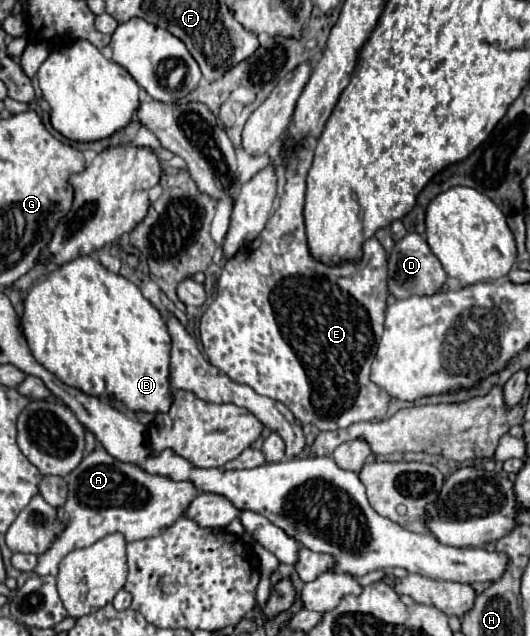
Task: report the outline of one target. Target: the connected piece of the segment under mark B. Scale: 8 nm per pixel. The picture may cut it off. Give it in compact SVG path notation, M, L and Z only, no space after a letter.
M83 255L83 257L77 257L65 265L61 265L59 269L51 271L45 275L43 281L37 281L29 291L27 291L27 297L23 299L23 315L21 315L21 331L23 331L23 337L27 339L27 345L33 353L33 357L45 367L49 369L53 375L57 375L65 385L69 387L75 387L75 389L81 389L85 393L93 393L95 397L99 395L107 395L107 397L115 397L119 403L123 403L127 407L127 411L149 411L149 413L165 413L165 409L169 409L171 401L169 401L169 333L165 329L165 321L161 317L161 313L141 295L139 287L133 285L129 279L125 279L123 275L115 275L111 273L109 269L105 269L97 259L89 257L89 255Z

